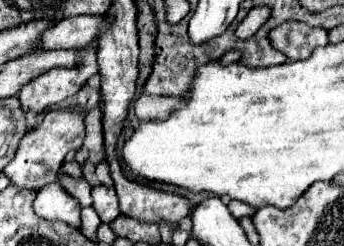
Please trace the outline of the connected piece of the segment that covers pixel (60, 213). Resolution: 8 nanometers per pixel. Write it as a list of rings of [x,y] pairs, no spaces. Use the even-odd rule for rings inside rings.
[[[46,184],[46,188],[38,190],[34,200],[34,212],[44,220],[60,220],[74,228],[80,228],[80,204],[70,196],[62,186]]]

